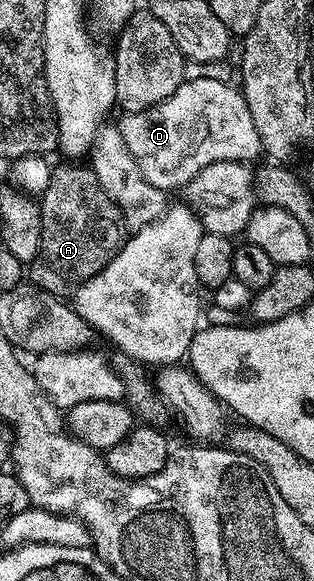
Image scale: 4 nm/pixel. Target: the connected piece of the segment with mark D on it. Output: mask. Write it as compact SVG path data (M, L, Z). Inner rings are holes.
M189 76L170 95L170 99L162 99L154 107L137 113L124 113L118 124L122 137L126 139L126 147L130 147L130 155L140 163L140 170L154 187L165 191L183 190L185 185L194 179L200 171L210 167L215 161L255 162L256 156L261 156L260 136L258 127L254 127L254 119L250 119L250 107L246 107L243 92L235 84L227 85L216 77Z

